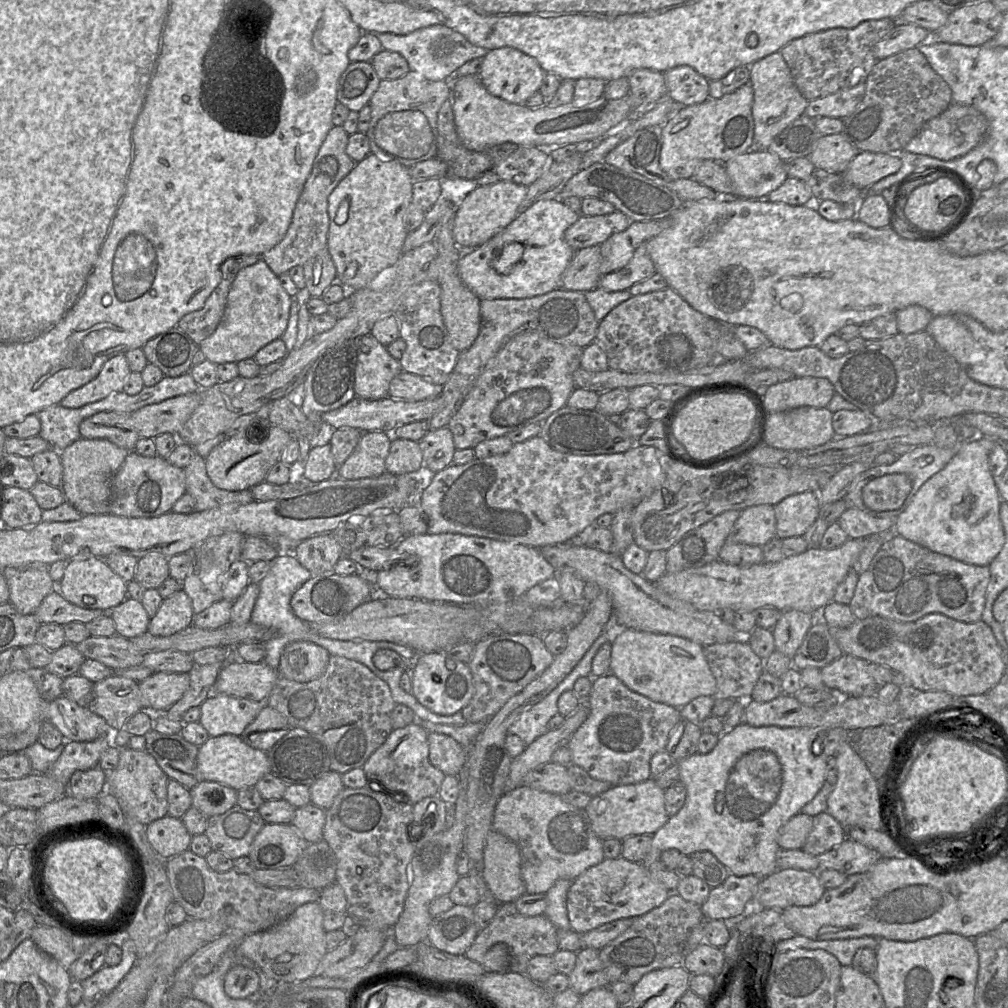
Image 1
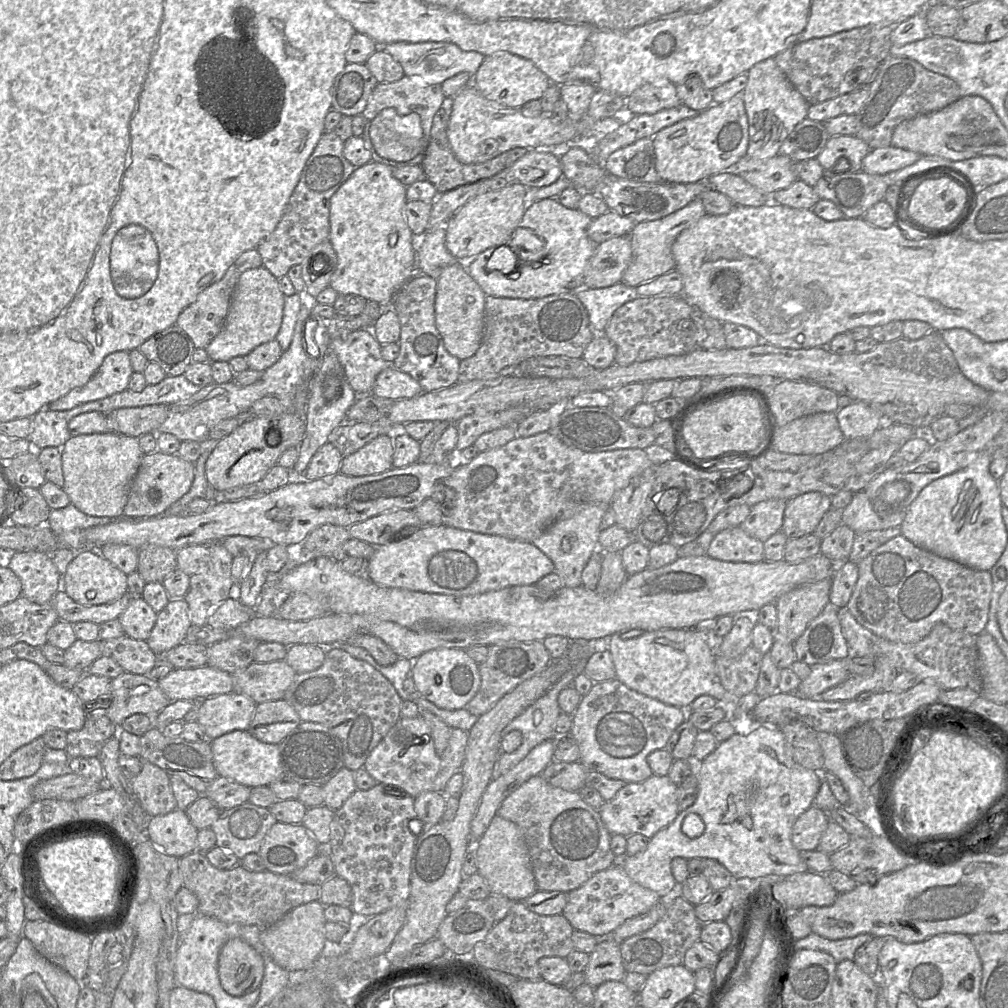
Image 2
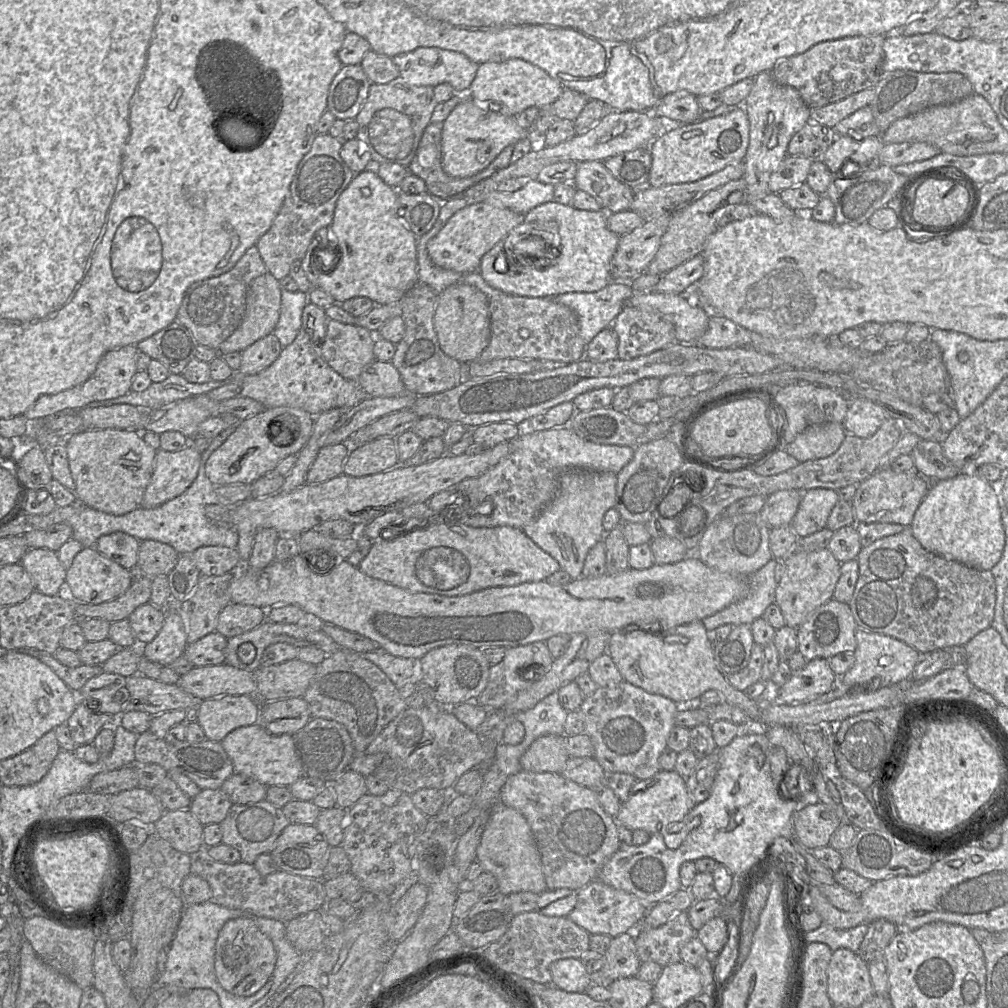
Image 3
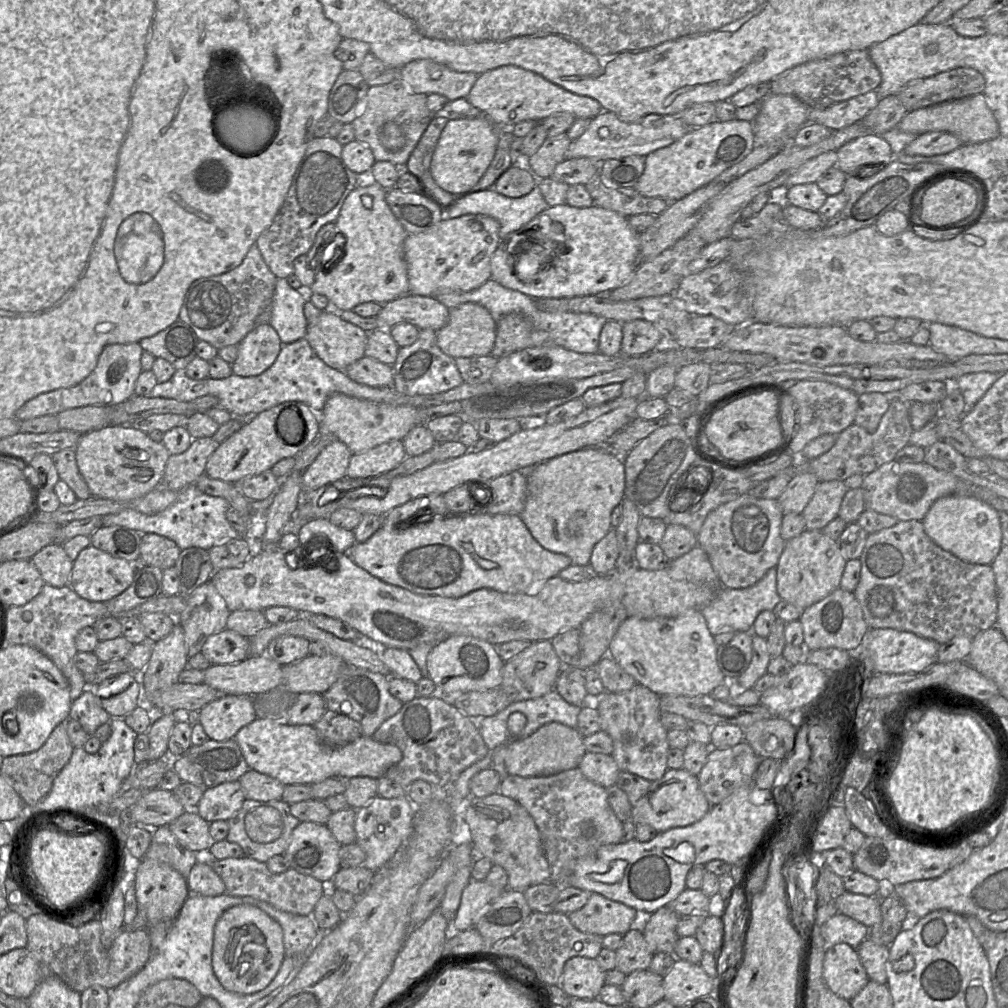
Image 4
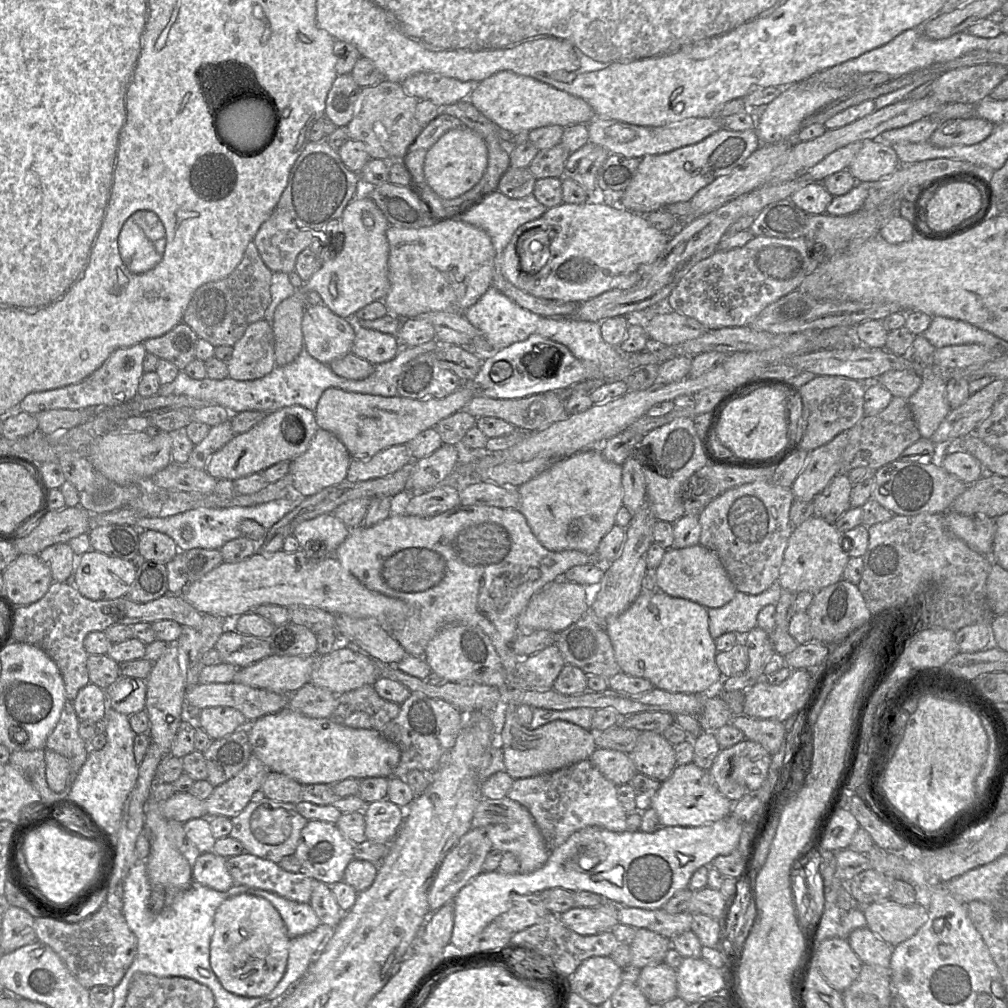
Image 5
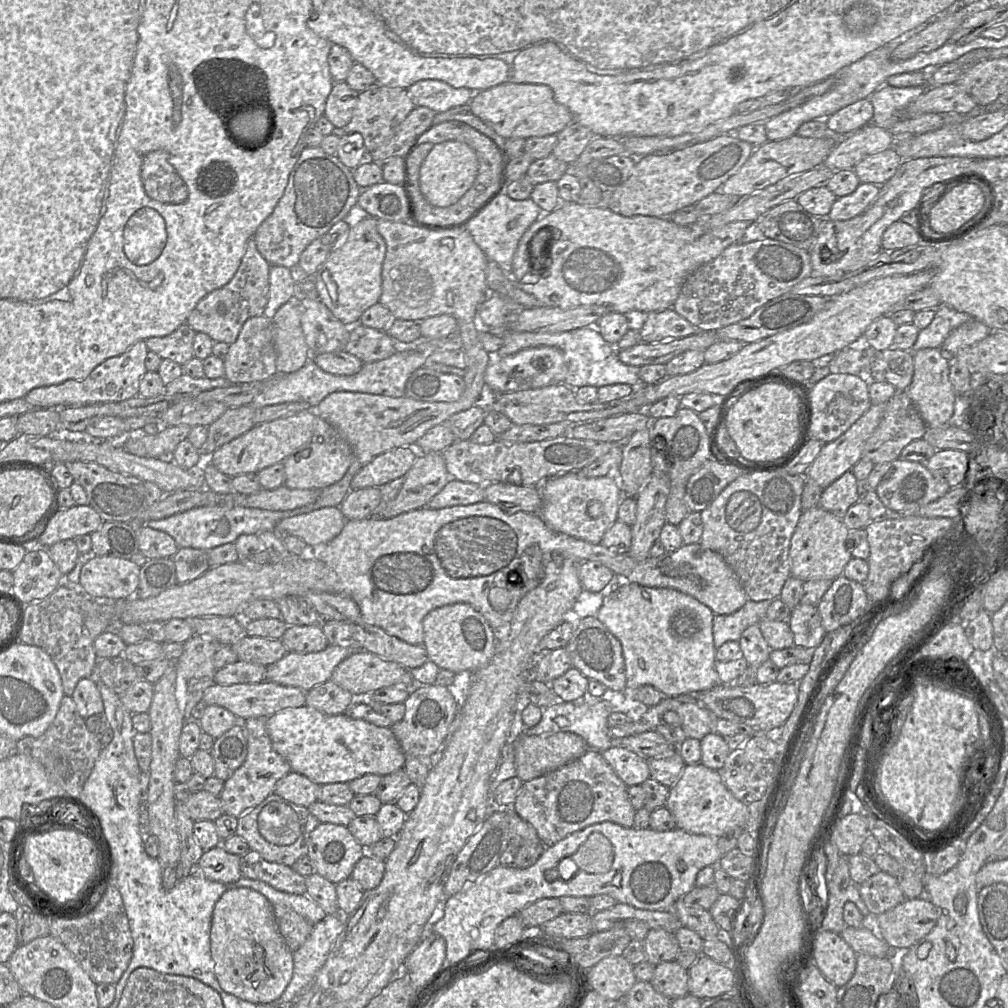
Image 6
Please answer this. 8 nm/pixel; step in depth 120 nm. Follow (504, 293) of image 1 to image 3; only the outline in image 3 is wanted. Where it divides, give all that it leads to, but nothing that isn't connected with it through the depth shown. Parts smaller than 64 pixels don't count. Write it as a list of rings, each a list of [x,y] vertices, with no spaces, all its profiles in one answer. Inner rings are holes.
[[[555,201],[536,206],[524,216],[524,221],[535,230],[551,234],[553,252],[550,259],[536,258],[521,265],[511,253],[506,256],[509,270],[498,272],[495,260],[504,250],[501,241],[482,257],[478,271],[491,287],[521,297],[553,298],[564,293],[599,291],[612,281],[611,262],[621,237],[608,229],[607,218],[608,213],[604,210],[579,210]]]

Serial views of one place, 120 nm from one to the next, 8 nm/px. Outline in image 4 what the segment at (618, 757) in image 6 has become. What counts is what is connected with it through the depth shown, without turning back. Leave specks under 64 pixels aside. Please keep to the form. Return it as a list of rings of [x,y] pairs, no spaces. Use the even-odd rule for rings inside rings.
[[[587,752],[578,768],[590,781],[605,789],[616,784],[621,772],[611,755]]]

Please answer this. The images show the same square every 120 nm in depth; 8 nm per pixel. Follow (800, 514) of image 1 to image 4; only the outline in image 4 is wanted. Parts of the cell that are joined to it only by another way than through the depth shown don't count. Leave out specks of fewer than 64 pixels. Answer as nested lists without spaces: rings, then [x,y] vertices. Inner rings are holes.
[[[844,481],[819,482],[814,494],[802,511],[807,530],[821,530],[838,517],[842,500],[847,493]]]

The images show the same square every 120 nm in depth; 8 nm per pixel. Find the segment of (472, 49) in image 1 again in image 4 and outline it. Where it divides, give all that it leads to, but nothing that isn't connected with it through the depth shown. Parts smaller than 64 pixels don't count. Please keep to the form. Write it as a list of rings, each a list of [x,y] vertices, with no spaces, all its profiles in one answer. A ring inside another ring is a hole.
[[[416,59],[399,69],[398,77],[417,93],[438,93],[448,101],[467,97],[480,74],[458,72],[430,59]]]

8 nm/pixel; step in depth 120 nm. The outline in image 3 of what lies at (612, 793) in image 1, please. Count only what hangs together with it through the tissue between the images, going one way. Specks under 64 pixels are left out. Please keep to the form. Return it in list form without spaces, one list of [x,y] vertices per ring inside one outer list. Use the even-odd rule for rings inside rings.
[[[659,771],[649,779],[638,780],[631,788],[627,800],[615,820],[628,829],[645,830],[650,835],[660,833],[665,836],[666,828],[682,821],[696,804],[688,793],[686,781],[676,771]]]

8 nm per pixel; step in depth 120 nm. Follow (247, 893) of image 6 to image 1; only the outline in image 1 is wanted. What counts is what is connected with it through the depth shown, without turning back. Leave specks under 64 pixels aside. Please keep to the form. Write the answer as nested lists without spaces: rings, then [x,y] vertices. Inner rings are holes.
[[[234,965],[225,976],[224,990],[233,999],[251,998],[258,993],[260,980],[256,970],[242,965]]]

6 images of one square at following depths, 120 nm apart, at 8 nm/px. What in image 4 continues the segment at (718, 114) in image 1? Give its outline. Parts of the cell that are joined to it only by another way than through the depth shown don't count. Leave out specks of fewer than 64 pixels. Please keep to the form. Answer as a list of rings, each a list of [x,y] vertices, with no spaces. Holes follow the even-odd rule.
[[[734,119],[690,128],[680,139],[645,156],[645,169],[635,189],[649,198],[677,201],[709,184],[726,169],[742,161],[755,148],[753,123]]]

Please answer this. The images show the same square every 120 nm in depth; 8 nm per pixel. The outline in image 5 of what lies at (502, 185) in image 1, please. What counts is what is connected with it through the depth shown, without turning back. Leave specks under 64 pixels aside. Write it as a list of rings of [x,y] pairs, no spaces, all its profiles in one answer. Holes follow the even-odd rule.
[[[452,219],[421,228],[390,225],[386,236],[390,289],[383,301],[390,313],[403,320],[431,311],[463,315],[492,286],[497,253],[481,228]]]

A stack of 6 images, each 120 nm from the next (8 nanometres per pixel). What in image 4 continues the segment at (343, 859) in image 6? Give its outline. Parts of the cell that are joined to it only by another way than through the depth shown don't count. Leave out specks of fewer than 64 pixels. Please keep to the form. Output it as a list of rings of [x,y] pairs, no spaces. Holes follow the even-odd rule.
[[[300,822],[284,852],[290,868],[328,884],[340,870],[340,843],[324,824]]]

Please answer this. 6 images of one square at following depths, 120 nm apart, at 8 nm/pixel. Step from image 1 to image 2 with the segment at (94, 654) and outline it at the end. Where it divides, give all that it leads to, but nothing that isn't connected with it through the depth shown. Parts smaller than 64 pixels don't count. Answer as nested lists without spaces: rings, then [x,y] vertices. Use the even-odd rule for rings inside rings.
[[[123,635],[116,639],[101,641],[102,656],[112,658],[125,672],[147,675],[158,658],[143,640],[135,640]]]

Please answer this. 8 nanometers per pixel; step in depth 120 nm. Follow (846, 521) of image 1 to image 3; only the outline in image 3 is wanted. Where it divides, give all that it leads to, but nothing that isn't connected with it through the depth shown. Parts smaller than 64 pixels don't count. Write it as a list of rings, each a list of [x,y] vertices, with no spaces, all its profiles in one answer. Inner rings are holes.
[[[880,468],[857,485],[852,499],[856,523],[892,523],[910,526],[920,503],[928,493],[933,481],[927,480],[917,471],[895,472],[890,468]]]

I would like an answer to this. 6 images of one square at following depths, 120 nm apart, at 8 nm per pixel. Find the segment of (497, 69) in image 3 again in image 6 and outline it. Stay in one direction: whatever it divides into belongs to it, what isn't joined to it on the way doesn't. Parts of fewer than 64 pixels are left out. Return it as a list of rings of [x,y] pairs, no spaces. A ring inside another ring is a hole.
[[[499,84],[481,91],[474,91],[468,105],[477,117],[505,139],[557,135],[574,122],[570,110],[555,101],[552,89],[544,84]]]

